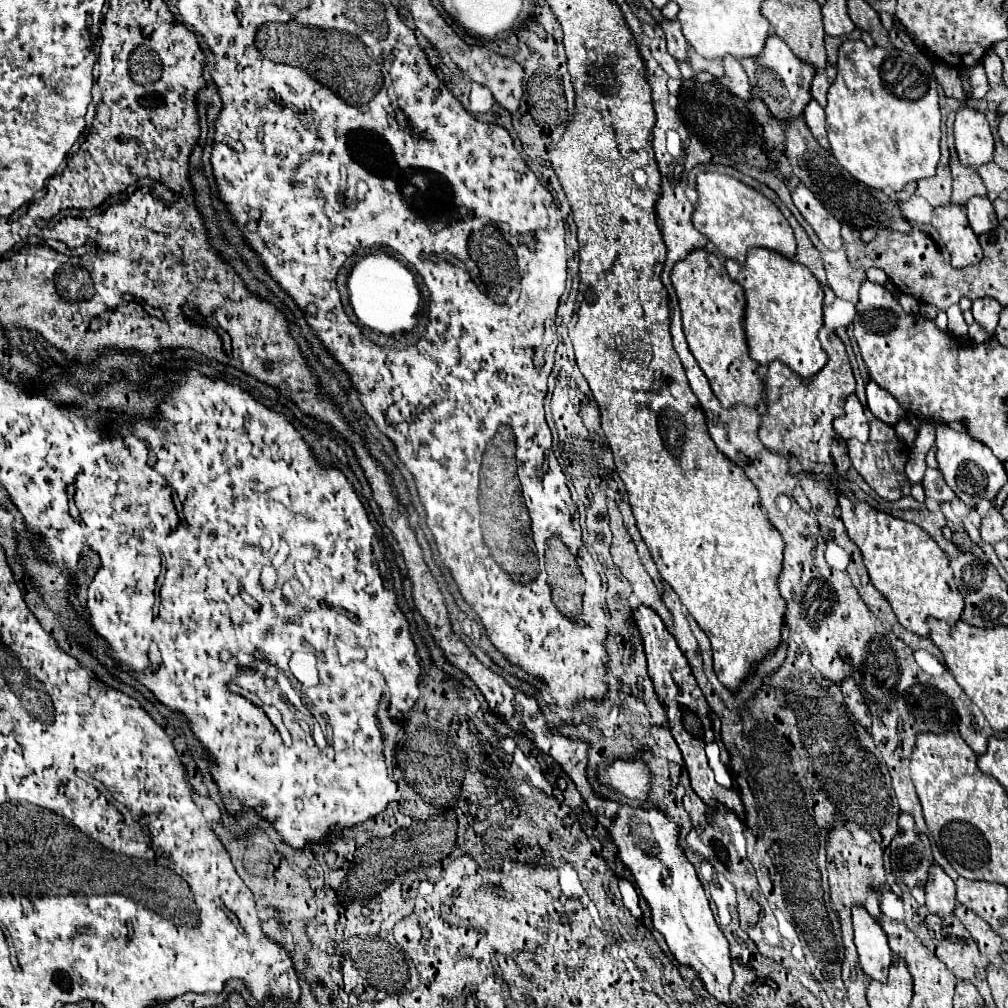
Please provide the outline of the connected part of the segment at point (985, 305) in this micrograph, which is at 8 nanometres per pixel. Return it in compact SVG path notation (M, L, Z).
M988 296L980 298L980 300L974 300L974 304L972 304L972 314L974 314L976 322L980 326L984 326L988 334L994 332L994 328L998 324L1000 310L1002 310L1002 306L994 298L988 298Z

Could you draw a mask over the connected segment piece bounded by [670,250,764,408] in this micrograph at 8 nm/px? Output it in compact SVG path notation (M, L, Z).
M694 250L694 254L688 254L684 260L680 260L672 268L670 278L680 300L688 348L706 374L712 392L720 400L722 408L732 408L738 404L758 406L762 400L764 382L758 376L760 364L750 358L746 344L744 288L728 276L724 262L706 250Z

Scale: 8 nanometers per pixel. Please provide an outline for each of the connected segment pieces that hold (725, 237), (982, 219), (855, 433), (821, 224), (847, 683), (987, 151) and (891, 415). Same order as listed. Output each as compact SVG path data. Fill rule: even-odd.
M700 172L696 176L696 184L700 198L692 214L692 224L710 242L714 242L714 246L718 248L718 252L722 252L724 258L732 258L738 264L744 264L746 252L756 246L780 252L786 258L794 258L794 232L772 200L768 200L752 186L746 186L740 180L718 172Z
M986 196L970 198L966 204L966 214L968 214L968 222L970 222L976 236L998 228L994 206Z
M850 394L844 404L844 416L834 420L834 430L844 438L856 438L862 444L868 442L868 422L864 416L864 408L856 394Z
M798 184L792 190L792 200L794 206L802 212L802 216L810 222L818 238L824 242L824 246L830 250L838 250L842 246L840 222L822 206L822 202L804 184Z
M844 678L842 684L840 684L840 688L842 688L842 694L844 694L844 698L846 698L848 710L856 716L856 720L858 720L864 728L868 728L868 726L872 724L872 716L870 716L870 712L868 712L868 706L866 706L864 696L860 694L856 682L854 682L852 678Z
M962 106L954 122L954 138L960 162L970 168L978 168L990 162L994 156L994 140L984 112Z
M876 382L866 384L866 394L868 394L868 408L882 422L894 426L900 420L906 420L906 410L894 400L894 396L890 392L880 388Z

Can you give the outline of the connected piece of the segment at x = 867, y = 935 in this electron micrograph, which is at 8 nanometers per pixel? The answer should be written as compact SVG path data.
M864 906L852 908L854 922L854 942L858 948L862 970L874 978L884 982L888 978L888 966L892 962L892 950L888 946L886 932L880 922L868 914Z

